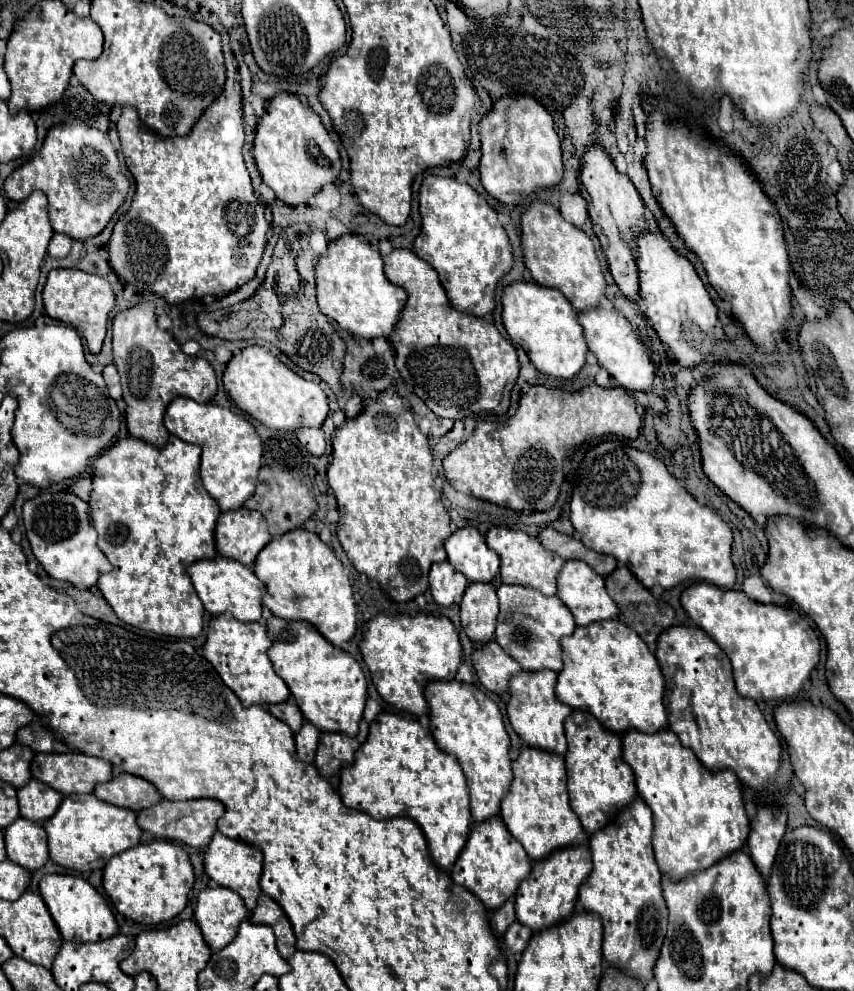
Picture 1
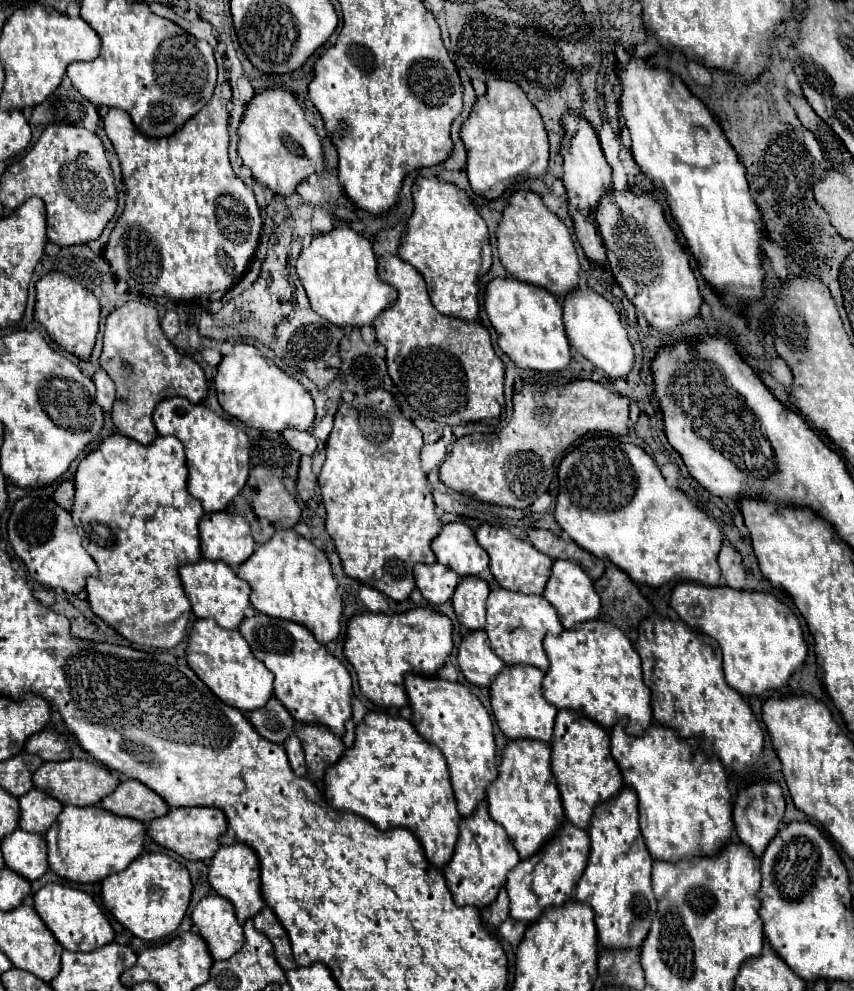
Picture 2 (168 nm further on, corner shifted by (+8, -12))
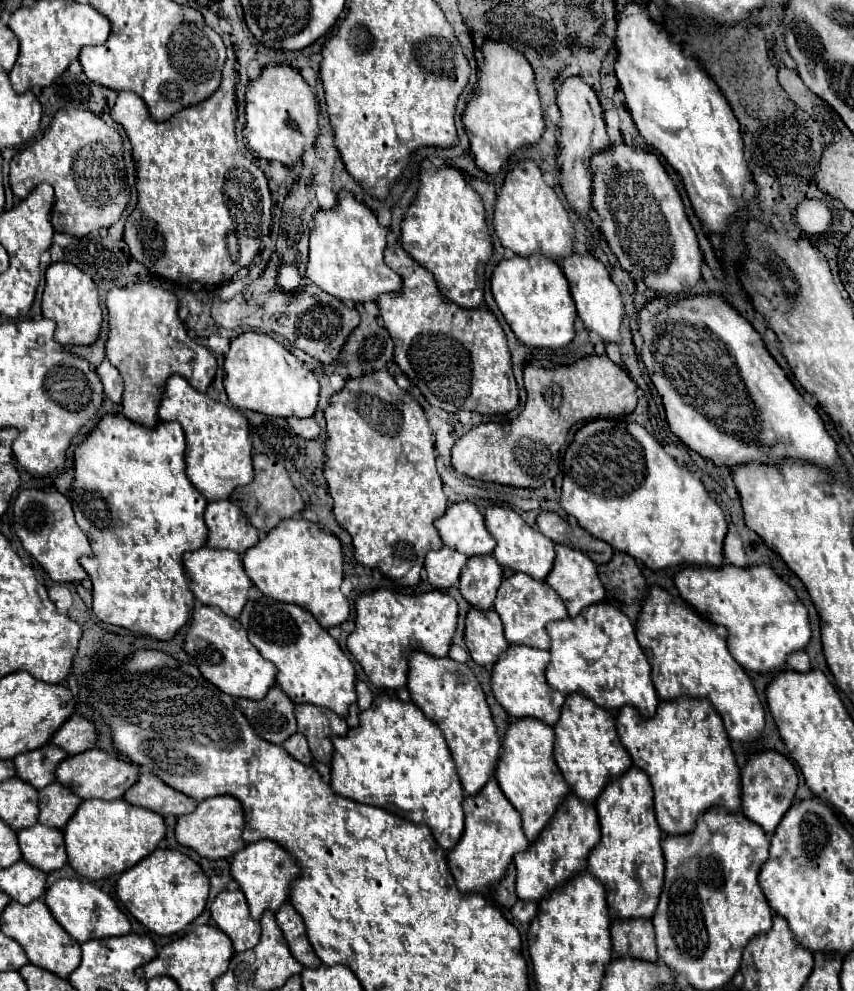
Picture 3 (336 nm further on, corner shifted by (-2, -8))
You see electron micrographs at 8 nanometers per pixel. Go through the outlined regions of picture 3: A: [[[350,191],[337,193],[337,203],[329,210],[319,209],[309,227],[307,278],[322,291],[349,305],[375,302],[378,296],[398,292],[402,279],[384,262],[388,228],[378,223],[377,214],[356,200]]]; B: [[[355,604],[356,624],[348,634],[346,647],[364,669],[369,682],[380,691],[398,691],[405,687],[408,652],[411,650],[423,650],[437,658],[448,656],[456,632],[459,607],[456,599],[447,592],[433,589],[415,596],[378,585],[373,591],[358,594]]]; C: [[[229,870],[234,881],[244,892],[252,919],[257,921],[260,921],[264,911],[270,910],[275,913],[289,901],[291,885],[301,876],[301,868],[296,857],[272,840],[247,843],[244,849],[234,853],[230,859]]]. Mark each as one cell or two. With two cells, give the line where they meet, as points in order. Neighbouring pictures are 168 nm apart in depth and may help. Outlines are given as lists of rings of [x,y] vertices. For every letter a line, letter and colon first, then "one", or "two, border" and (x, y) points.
A: one
B: one
C: one

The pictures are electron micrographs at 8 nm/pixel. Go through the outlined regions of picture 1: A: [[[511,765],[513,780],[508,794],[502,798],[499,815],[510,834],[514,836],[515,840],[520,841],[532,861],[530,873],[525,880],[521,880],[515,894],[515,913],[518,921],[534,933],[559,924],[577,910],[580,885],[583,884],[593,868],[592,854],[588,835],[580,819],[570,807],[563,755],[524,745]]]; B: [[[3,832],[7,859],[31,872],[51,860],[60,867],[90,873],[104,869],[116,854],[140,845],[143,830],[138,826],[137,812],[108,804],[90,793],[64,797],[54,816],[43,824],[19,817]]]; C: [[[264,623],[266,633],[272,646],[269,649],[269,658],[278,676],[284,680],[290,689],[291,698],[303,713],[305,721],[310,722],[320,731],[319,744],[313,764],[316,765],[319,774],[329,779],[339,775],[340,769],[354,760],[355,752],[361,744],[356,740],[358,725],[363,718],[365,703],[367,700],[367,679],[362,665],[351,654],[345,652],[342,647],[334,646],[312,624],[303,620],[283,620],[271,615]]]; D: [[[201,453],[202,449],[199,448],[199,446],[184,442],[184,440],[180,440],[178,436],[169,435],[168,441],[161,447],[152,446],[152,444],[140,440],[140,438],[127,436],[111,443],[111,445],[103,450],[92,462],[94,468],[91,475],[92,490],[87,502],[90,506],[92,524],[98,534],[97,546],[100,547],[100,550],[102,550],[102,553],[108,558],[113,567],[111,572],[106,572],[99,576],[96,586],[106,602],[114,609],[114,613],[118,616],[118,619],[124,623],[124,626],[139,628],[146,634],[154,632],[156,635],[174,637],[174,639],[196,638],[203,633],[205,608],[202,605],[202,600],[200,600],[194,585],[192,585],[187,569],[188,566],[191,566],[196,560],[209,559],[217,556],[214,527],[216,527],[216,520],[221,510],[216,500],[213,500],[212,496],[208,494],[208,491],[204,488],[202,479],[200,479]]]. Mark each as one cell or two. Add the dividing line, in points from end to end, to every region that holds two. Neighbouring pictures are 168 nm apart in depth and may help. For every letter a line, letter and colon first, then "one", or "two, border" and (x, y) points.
A: two, border (587, 838), (578, 843), (554, 849), (539, 859), (532, 861)
B: two, border (43, 824), (47, 836), (48, 857), (50, 859)
C: two, border (320, 732), (340, 731), (354, 737)
D: one

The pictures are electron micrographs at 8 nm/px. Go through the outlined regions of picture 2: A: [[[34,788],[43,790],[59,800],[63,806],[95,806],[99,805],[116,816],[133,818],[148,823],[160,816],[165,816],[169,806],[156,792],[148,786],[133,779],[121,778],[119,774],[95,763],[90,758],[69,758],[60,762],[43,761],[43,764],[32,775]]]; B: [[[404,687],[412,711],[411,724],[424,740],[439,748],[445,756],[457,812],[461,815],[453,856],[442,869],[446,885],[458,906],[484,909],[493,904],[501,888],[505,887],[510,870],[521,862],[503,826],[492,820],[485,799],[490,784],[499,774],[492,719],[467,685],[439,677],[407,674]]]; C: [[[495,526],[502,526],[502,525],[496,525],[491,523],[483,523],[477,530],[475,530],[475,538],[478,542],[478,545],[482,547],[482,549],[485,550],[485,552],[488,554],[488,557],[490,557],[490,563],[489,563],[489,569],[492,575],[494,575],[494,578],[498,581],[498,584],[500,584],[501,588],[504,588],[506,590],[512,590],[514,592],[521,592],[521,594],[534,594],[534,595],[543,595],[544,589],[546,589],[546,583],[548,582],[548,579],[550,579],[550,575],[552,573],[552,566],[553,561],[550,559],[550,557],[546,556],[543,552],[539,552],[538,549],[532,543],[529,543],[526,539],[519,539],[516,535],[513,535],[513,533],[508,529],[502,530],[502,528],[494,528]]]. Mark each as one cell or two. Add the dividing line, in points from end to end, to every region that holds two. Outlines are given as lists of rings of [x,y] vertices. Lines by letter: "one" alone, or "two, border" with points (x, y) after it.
A: two, border (121, 778), (116, 787), (99, 804)
B: two, border (484, 798), (470, 815), (461, 817)
C: one

